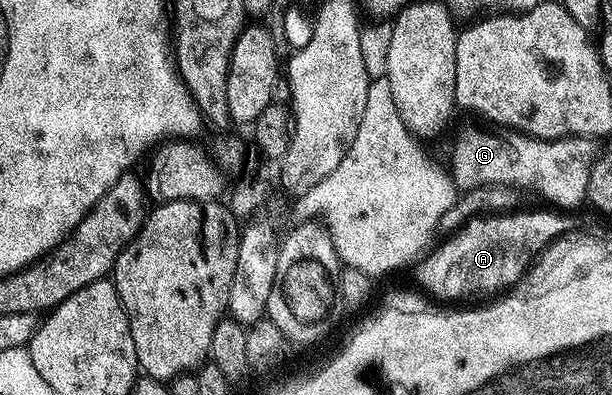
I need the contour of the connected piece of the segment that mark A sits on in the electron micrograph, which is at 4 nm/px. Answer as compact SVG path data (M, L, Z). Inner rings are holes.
M550 211L509 212L470 218L441 246L435 246L420 261L422 264L415 274L421 284L420 289L433 298L461 300L471 296L487 296L516 281L518 283L532 262L551 242L574 231L569 217Z

